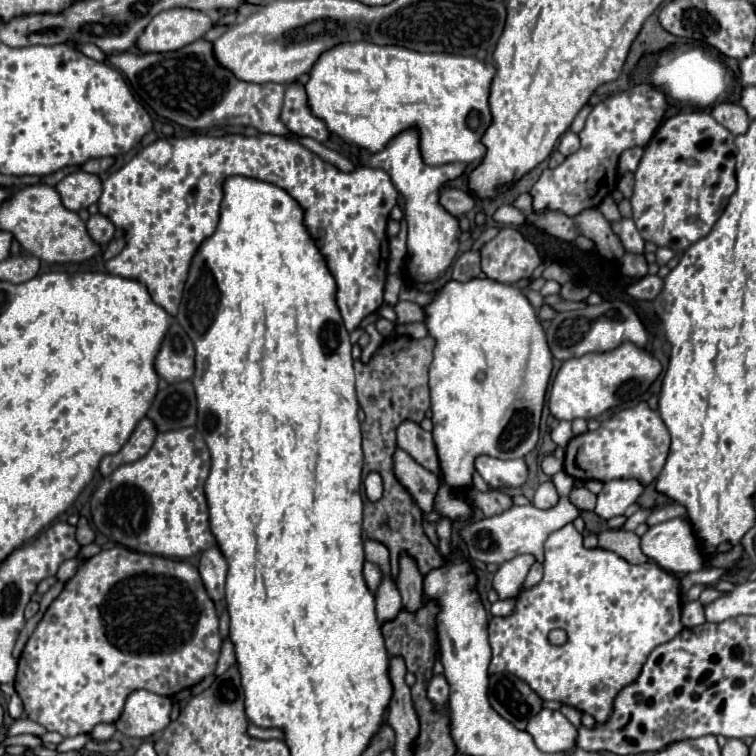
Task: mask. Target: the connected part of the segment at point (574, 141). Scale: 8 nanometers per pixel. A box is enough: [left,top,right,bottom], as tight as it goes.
[558,132,580,156]

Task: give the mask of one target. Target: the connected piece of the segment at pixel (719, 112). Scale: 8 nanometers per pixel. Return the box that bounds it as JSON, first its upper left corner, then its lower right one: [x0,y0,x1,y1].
[710,102,750,136]

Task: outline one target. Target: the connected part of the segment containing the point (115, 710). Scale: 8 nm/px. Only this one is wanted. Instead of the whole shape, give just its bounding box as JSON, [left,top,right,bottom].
[16,546,220,736]

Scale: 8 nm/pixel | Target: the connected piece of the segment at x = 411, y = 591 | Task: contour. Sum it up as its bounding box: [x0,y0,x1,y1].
[396,552,424,612]

